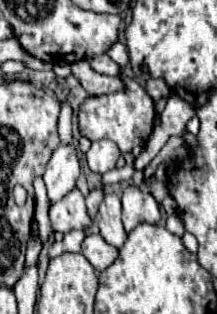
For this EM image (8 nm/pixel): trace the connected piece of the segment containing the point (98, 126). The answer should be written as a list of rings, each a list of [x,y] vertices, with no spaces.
[[[123,75],[123,89],[107,95],[89,97],[83,105],[79,105],[79,133],[87,137],[89,141],[97,139],[111,139],[119,145],[123,153],[131,151],[135,145],[145,145],[151,131],[153,131],[153,119],[155,119],[155,103],[145,91],[145,87],[131,77]]]

